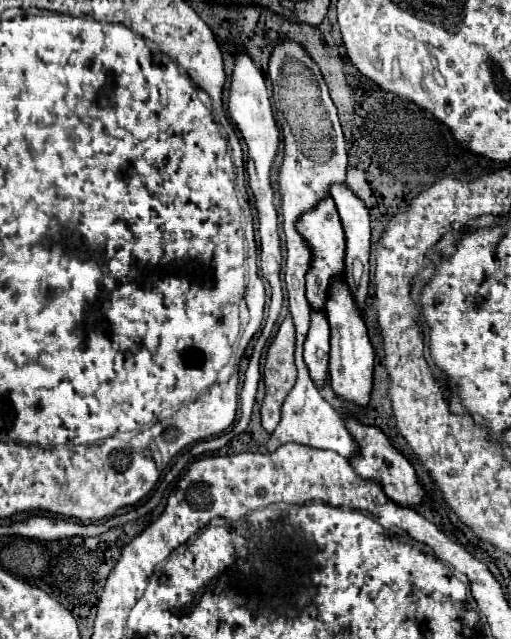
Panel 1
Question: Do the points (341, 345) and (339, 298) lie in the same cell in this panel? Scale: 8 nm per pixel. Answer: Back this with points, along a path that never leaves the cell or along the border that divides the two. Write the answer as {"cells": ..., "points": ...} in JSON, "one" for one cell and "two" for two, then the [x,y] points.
{"cells":"one","points":[[344,342]]}

